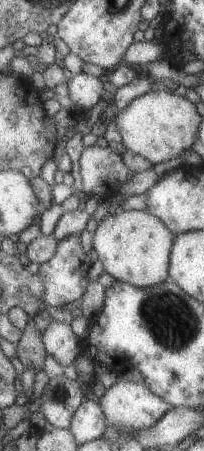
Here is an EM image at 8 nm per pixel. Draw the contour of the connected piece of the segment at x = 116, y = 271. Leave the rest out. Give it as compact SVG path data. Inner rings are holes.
M141 210L118 211L107 220L98 222L93 235L94 249L105 271L115 281L144 288L169 280L169 260L174 239L175 236L161 220Z

